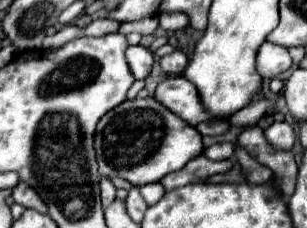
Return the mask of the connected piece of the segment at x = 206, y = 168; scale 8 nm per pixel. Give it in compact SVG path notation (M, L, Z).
M200 154L194 160L190 160L182 170L164 176L164 180L160 180L160 182L166 190L174 190L174 188L190 184L198 178L208 178L212 174L222 174L222 172L228 172L232 168L234 168L234 160L230 160L230 158L228 160L210 160L204 154Z

